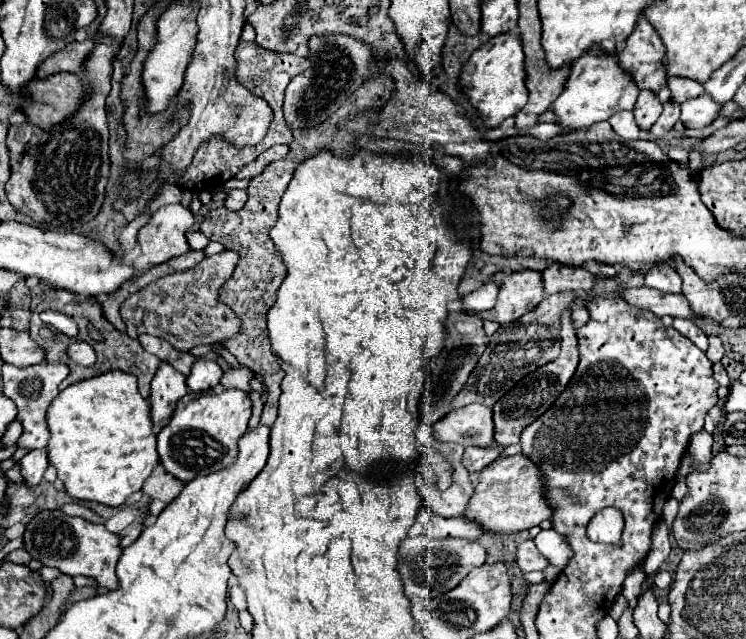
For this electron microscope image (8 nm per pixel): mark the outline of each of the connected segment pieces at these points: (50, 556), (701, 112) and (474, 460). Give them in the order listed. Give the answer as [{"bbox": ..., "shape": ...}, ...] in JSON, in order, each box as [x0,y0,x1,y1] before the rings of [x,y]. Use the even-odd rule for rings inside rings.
[{"bbox":[24,510,122,590],"shape":[[[42,510],[36,514],[24,532],[24,548],[28,554],[44,566],[58,568],[68,576],[92,576],[100,586],[112,590],[118,586],[116,562],[122,554],[120,538],[106,530],[102,524],[88,522],[84,518],[66,516],[62,510]]]},{"bbox":[680,94,722,130],"shape":[[[702,94],[682,104],[680,120],[684,122],[684,126],[696,126],[702,130],[718,118],[720,110],[722,110],[722,104],[718,104],[710,94]]]},{"bbox":[462,446,502,472],"shape":[[[492,446],[492,448],[466,448],[464,456],[462,456],[462,466],[468,472],[480,472],[482,468],[486,468],[488,464],[492,464],[498,456],[502,454],[500,446]]]}]

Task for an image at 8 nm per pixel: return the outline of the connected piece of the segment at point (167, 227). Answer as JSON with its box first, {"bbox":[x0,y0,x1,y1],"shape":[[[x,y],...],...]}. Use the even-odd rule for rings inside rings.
{"bbox":[134,204,194,272],"shape":[[[182,204],[158,208],[138,232],[142,256],[134,260],[136,272],[144,270],[148,264],[162,264],[170,258],[186,254],[190,250],[186,232],[192,228],[192,224],[194,216]]]}

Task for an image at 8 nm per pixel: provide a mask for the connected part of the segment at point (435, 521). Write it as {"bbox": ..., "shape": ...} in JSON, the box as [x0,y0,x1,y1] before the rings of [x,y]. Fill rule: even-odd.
{"bbox":[410,505,484,540],"shape":[[[420,505],[418,518],[414,526],[410,528],[410,536],[432,536],[432,538],[466,538],[476,540],[484,530],[476,522],[468,522],[464,518],[440,518],[438,514],[432,514],[428,506]]]}

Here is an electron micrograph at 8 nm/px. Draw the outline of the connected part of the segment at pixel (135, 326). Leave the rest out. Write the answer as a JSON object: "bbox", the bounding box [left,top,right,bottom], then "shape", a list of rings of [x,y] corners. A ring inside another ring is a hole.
{"bbox":[120,250,242,352],"shape":[[[224,250],[220,254],[206,256],[192,270],[164,276],[152,282],[150,286],[142,288],[140,292],[128,296],[128,300],[120,308],[122,320],[126,322],[126,332],[132,338],[138,338],[140,334],[164,338],[182,352],[200,344],[224,342],[240,334],[242,320],[234,314],[230,306],[218,300],[218,292],[224,282],[232,276],[238,258],[240,256],[234,250]]]}

